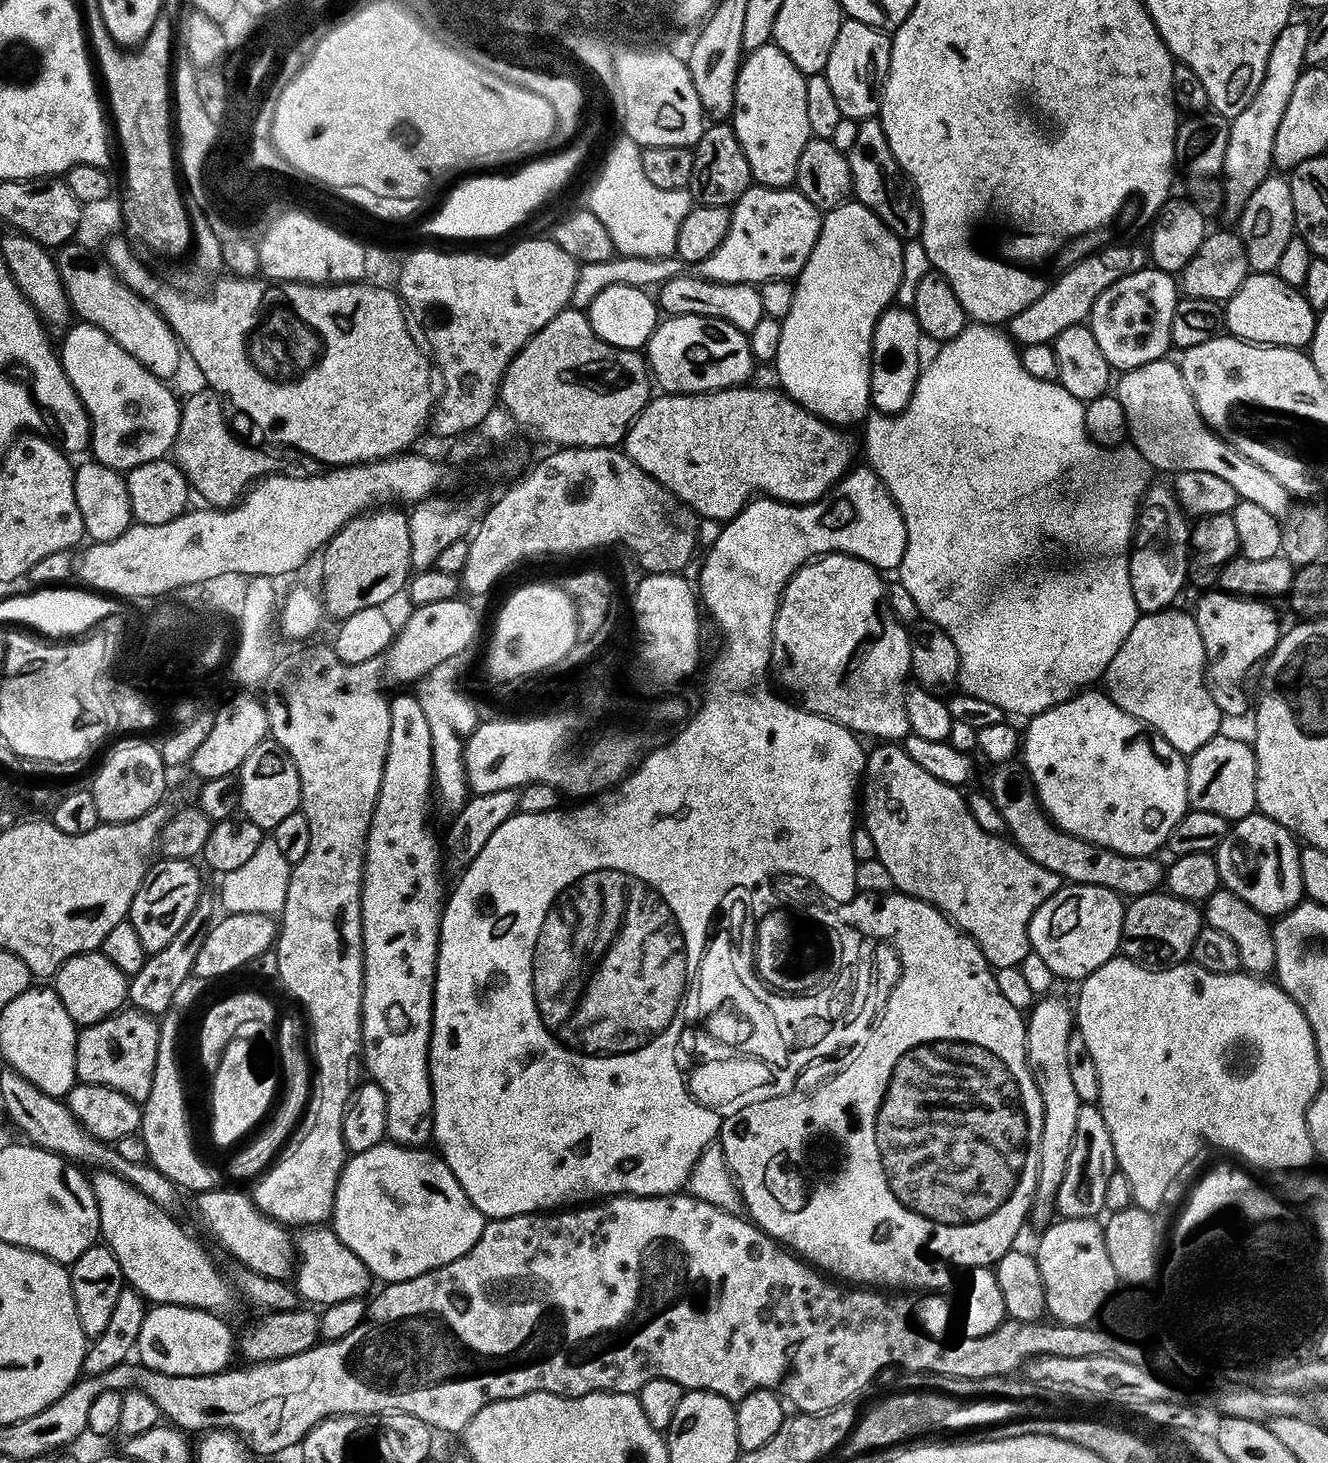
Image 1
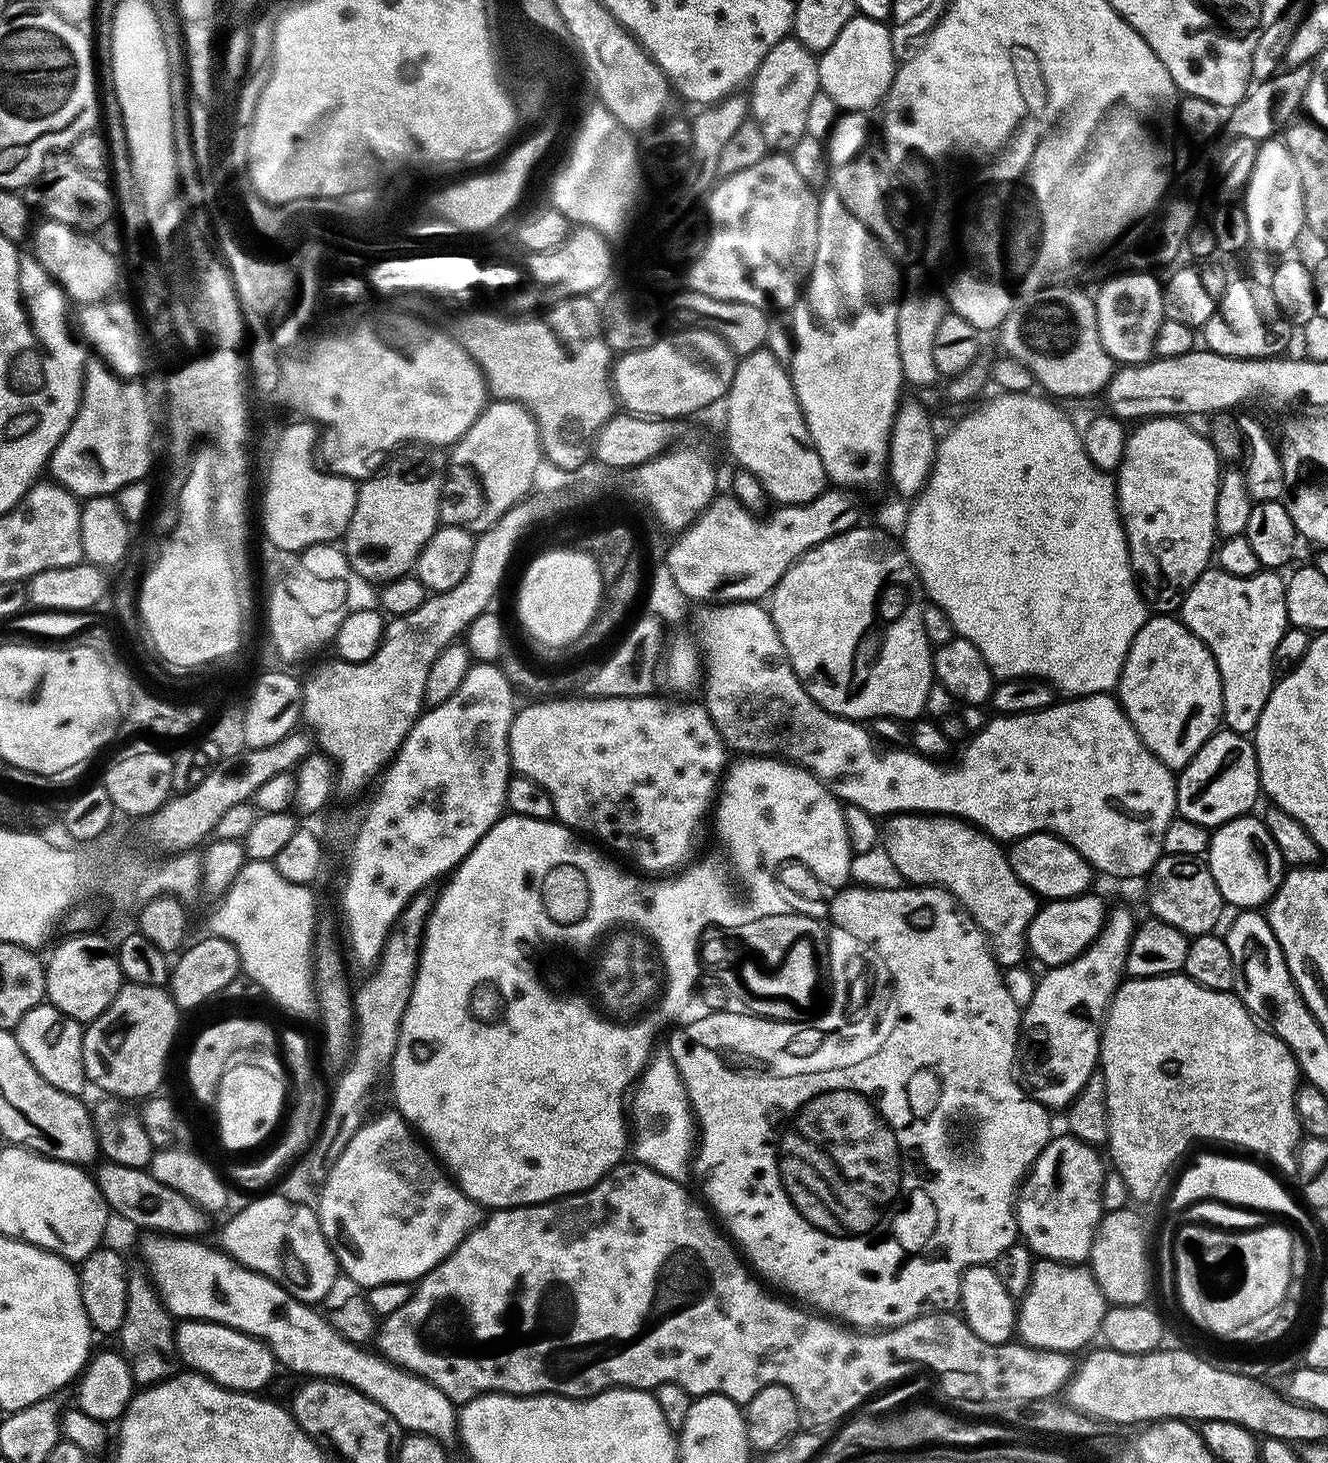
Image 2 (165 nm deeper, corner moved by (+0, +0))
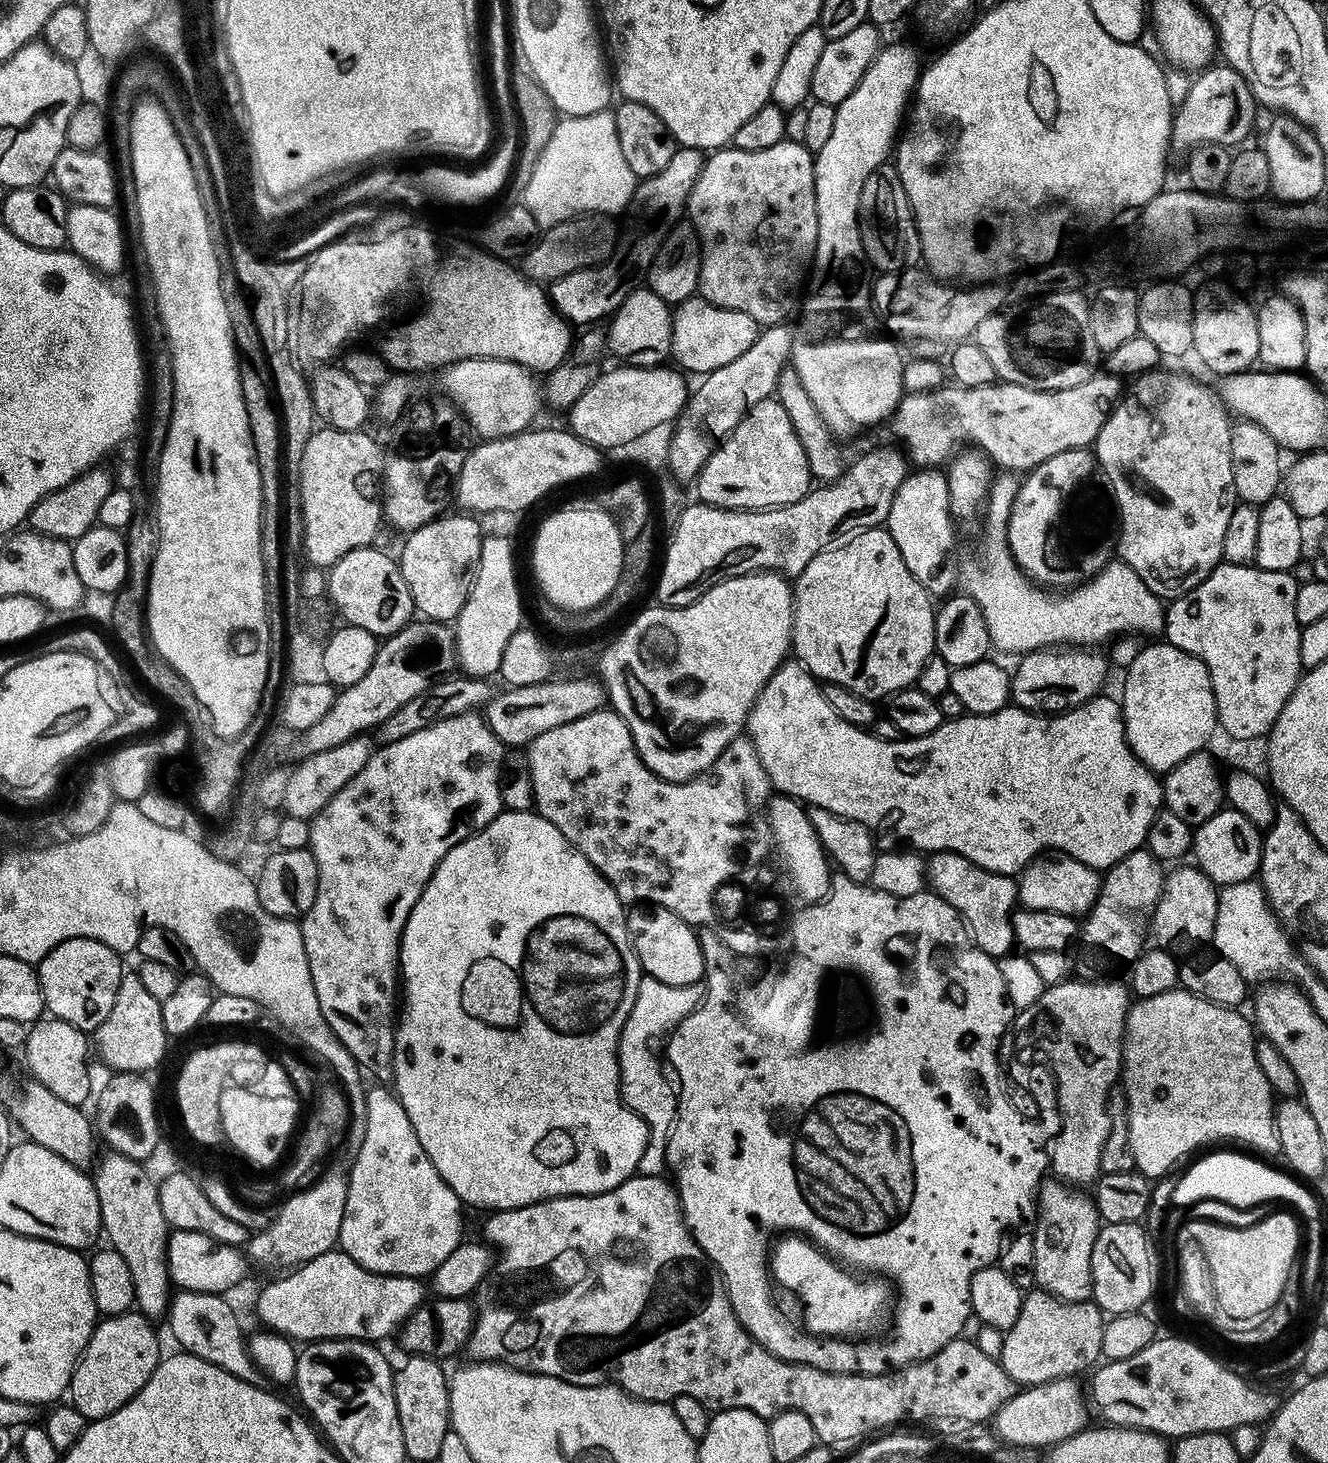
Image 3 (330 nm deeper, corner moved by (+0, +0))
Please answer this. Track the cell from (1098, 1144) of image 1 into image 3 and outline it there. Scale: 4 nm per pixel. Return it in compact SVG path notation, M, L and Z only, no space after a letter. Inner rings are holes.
M1054 1178L1045 1179L1037 1189L1036 1192L1036 1206L1040 1208L1038 1214L1038 1220L1034 1230L1031 1231L1032 1246L1034 1248L1033 1259L1034 1264L1032 1266L1032 1281L1043 1292L1050 1293L1051 1296L1059 1298L1059 1300L1070 1301L1072 1303L1085 1303L1092 1297L1092 1256L1093 1246L1096 1241L1096 1235L1100 1229L1100 1219L1096 1212L1095 1201L1088 1195L1084 1196L1080 1190L1071 1190L1066 1184L1058 1181Z

